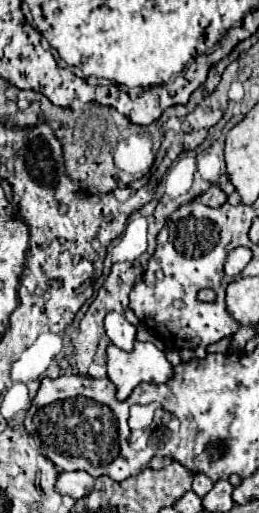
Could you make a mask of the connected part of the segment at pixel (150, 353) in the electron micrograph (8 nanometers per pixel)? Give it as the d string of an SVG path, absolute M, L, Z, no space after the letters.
M136 340L132 352L124 352L122 348L110 344L106 348L106 368L108 368L108 378L116 386L116 398L126 400L130 392L140 384L140 382L150 382L150 384L162 384L172 376L172 364L166 360L166 354L158 350L152 342L140 342Z

